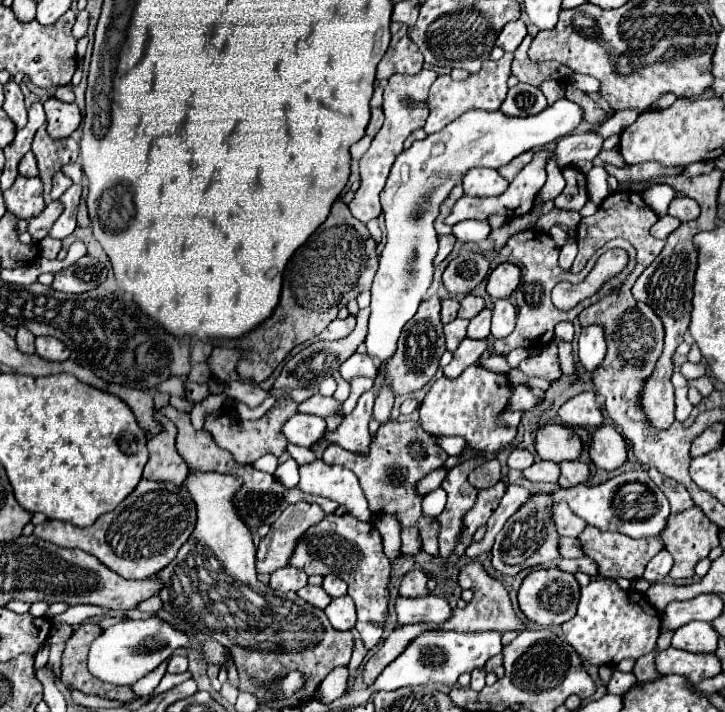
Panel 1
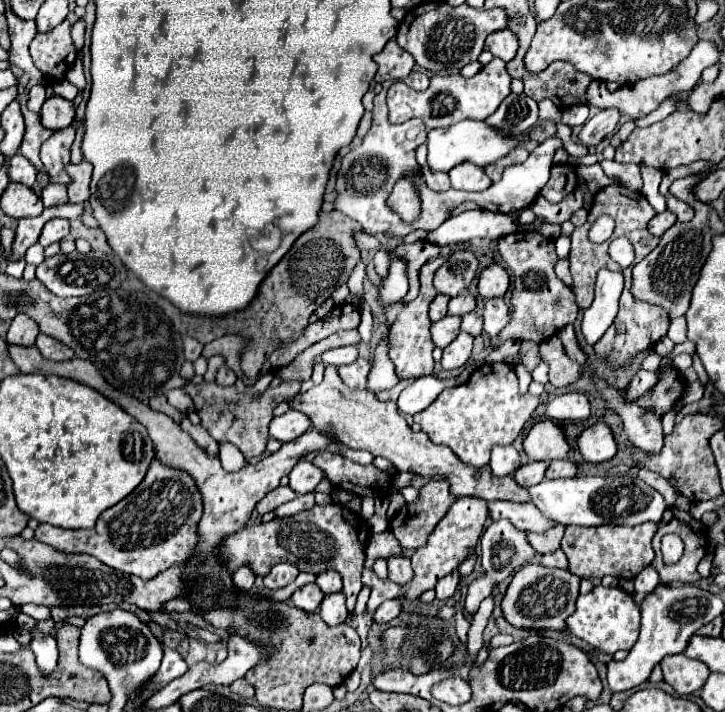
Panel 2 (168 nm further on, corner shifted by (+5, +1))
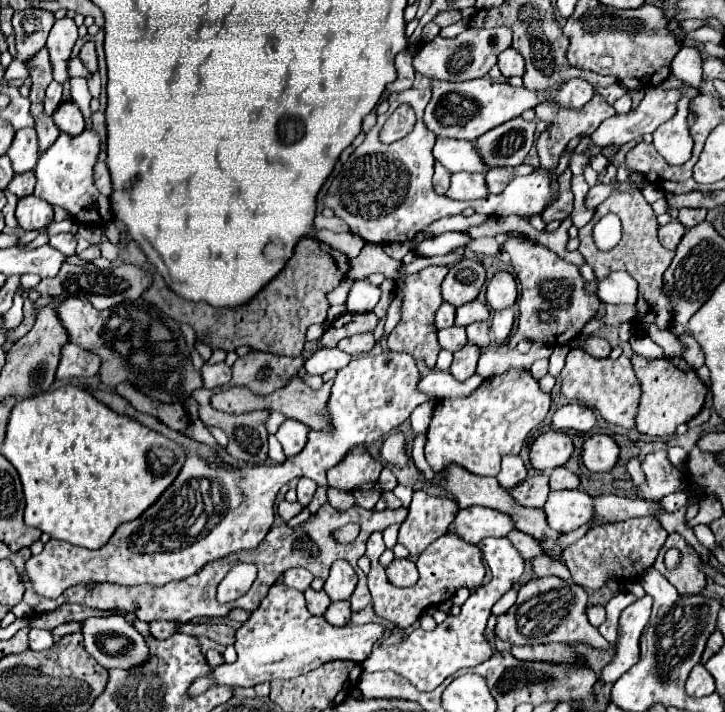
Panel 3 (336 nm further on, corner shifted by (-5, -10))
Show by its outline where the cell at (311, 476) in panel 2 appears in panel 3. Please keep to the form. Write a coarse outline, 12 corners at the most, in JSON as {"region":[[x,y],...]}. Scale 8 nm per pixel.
{"region":[[300,478],[298,502],[308,506],[314,496],[316,484],[310,478]]}

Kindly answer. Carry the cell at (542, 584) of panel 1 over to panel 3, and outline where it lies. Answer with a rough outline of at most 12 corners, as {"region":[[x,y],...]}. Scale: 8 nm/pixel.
{"region":[[532,578],[498,616],[510,644],[610,644],[586,618],[586,592]]}

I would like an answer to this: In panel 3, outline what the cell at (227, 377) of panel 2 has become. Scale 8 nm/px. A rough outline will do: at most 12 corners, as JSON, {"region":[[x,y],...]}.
{"region":[[226,362],[202,366],[204,388],[226,384],[232,370]]}

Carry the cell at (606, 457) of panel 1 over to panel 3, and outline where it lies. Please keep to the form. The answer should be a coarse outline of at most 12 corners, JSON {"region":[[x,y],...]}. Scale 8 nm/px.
{"region":[[594,434],[584,442],[590,472],[608,472],[618,462],[614,438]]}

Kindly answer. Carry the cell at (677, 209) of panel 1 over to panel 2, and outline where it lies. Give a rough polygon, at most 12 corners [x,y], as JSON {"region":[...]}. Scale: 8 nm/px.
{"region":[[672,195],[668,197],[668,211],[678,221],[690,221],[694,209]]}

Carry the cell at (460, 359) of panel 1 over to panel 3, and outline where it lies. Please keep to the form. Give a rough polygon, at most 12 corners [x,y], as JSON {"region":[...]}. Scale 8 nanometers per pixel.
{"region":[[468,342],[454,352],[450,374],[460,382],[476,372],[480,348]]}

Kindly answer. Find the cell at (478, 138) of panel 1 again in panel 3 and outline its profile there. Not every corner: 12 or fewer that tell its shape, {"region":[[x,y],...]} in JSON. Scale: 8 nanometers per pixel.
{"region":[[438,138],[434,158],[450,172],[484,172],[468,140]]}

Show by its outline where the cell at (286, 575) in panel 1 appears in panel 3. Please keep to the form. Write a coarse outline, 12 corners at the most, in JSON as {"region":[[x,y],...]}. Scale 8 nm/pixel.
{"region":[[290,568],[282,580],[304,592],[314,580],[306,568]]}

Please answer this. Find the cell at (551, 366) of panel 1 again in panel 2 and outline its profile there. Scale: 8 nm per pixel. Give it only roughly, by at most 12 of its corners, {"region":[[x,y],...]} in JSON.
{"region":[[556,335],[540,343],[554,387],[570,385],[582,367],[566,357]]}

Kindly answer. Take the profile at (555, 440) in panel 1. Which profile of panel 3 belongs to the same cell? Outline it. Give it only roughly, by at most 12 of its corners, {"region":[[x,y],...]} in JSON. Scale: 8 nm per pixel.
{"region":[[544,432],[530,446],[530,464],[540,472],[564,466],[572,440]]}

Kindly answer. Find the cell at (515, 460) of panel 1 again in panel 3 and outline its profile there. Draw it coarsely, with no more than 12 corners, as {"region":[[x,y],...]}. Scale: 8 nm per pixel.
{"region":[[504,456],[496,480],[512,490],[526,478],[520,456]]}

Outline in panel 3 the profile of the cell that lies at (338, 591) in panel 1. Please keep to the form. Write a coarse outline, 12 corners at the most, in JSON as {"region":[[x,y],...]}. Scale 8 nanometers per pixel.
{"region":[[346,560],[332,564],[324,592],[330,600],[348,600],[356,572]]}

